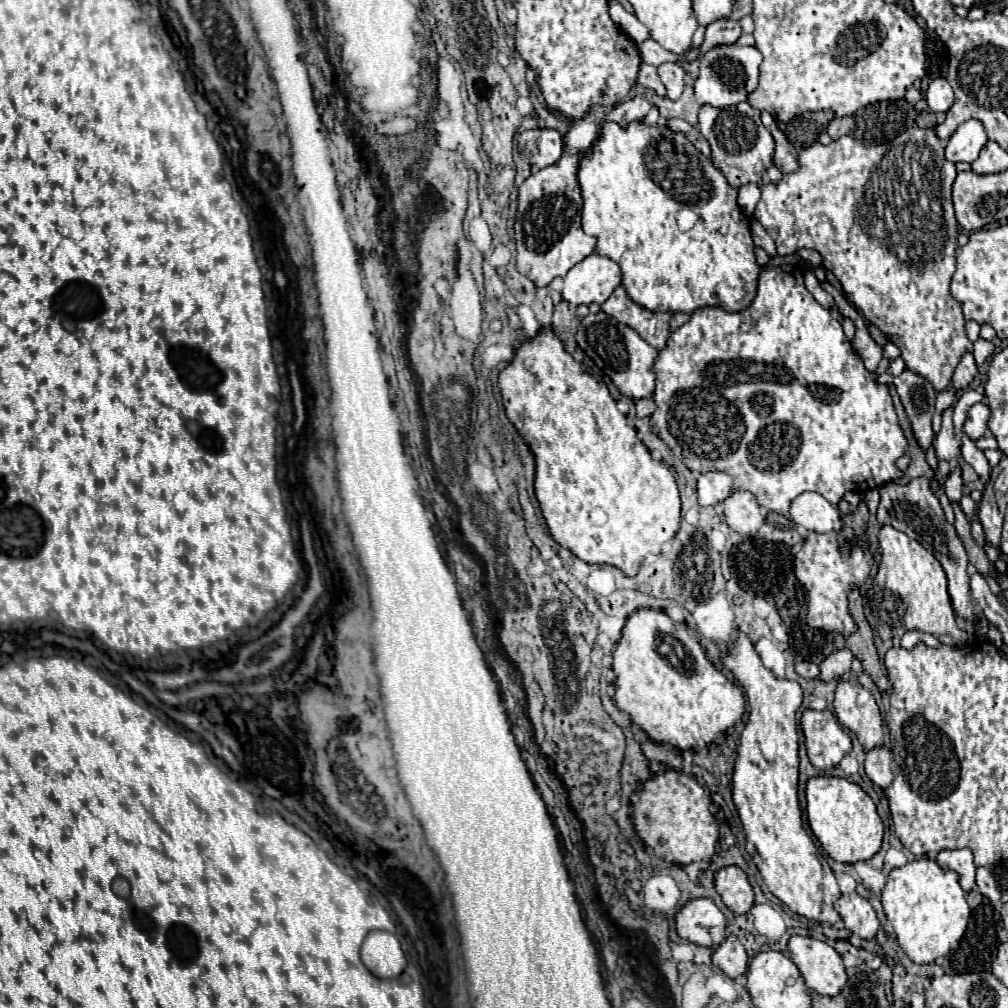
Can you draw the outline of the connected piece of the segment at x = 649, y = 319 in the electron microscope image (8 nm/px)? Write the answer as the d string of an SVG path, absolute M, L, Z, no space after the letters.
M624 285L616 287L614 293L602 303L602 311L618 319L620 323L632 327L646 343L650 343L658 351L662 351L666 347L666 341L670 339L672 313L640 307L628 297Z

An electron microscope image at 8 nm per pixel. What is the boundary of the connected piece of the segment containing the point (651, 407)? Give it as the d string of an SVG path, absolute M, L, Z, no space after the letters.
M647 397L636 401L636 415L638 417L649 417L656 410L657 406L652 398Z

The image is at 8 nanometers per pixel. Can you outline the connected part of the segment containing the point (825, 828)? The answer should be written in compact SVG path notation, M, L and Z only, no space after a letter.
M828 775L810 777L806 783L806 815L814 837L820 841L822 849L838 863L866 861L876 851L880 851L884 825L876 813L876 805L860 785L848 779Z

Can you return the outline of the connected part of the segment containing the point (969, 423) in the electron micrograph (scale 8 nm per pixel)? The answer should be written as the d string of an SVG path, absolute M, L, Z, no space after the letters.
M986 403L972 405L968 411L968 417L966 417L966 423L964 423L964 433L972 441L980 439L988 429L988 419L990 419L990 407Z

